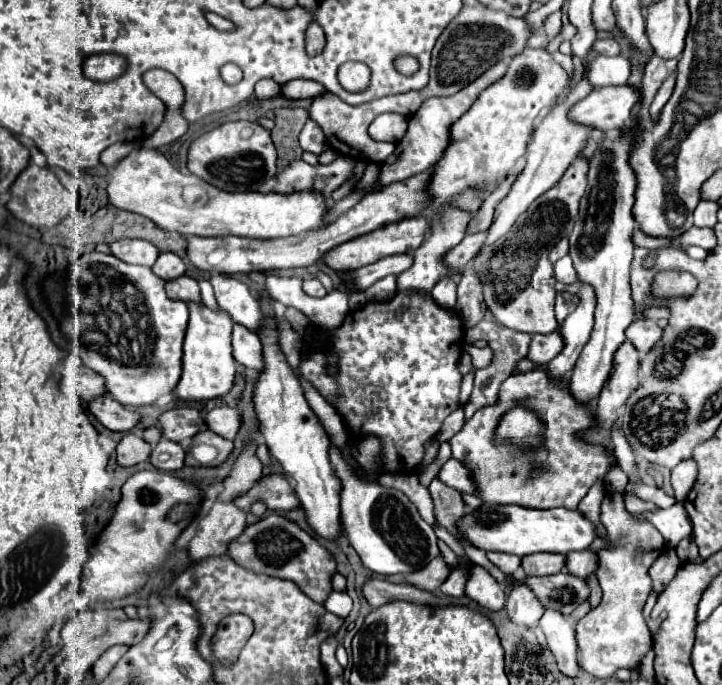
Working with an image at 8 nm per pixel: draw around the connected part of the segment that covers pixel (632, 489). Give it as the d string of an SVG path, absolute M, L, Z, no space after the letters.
M626 484L626 490L624 494L632 494L632 496L638 496L640 500L650 500L654 504L658 504L660 508L670 508L674 504L674 498L666 496L660 488L656 486L646 486L646 484Z

